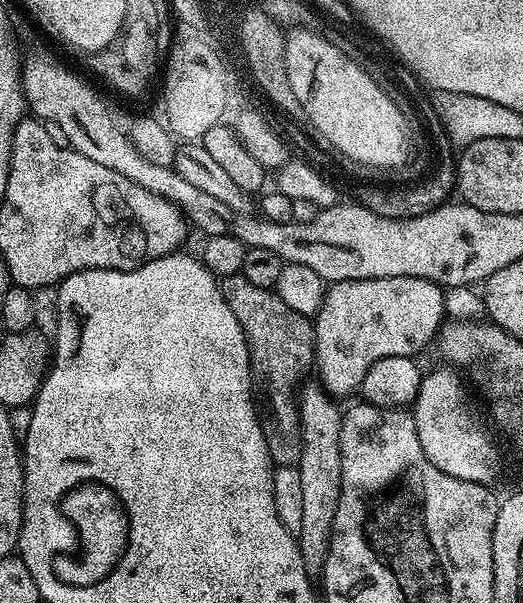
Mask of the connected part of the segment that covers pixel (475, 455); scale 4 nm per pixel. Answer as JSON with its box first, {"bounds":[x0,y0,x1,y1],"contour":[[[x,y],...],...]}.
{"bounds":[412,368,498,486],"contour":[[[442,368],[446,369],[434,369],[423,376],[418,398],[412,406],[420,447],[424,447],[424,455],[428,455],[428,459],[440,471],[456,479],[493,486],[494,472],[498,469],[498,449],[489,431],[462,402],[458,394],[459,374],[453,368]]]}

